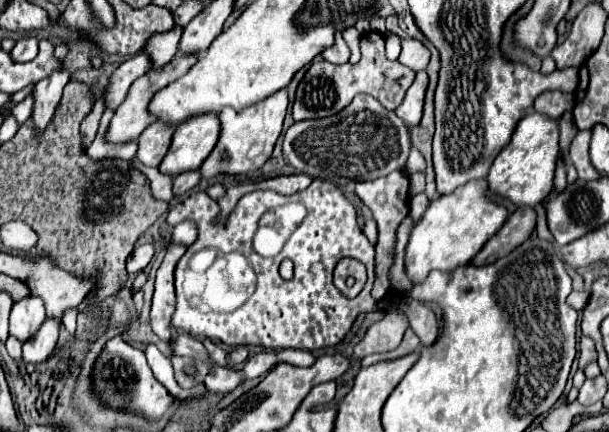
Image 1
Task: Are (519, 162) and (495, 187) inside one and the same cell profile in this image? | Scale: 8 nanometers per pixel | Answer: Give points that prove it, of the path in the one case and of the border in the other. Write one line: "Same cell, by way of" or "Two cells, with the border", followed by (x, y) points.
Same cell, by way of (500, 179)

